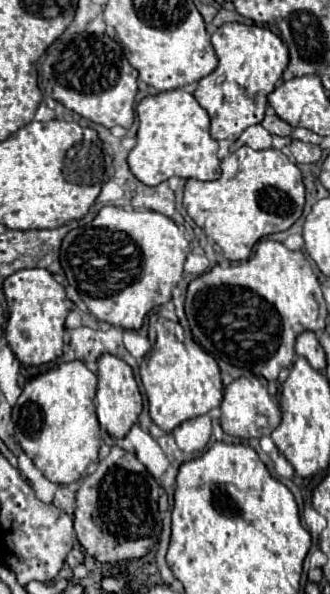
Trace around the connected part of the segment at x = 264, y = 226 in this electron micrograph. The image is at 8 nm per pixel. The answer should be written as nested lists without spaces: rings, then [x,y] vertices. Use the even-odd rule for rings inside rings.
[[[240,147],[222,161],[222,175],[216,181],[188,179],[184,207],[192,221],[212,239],[230,261],[246,261],[258,239],[290,229],[304,209],[302,173],[282,151],[254,151]]]

